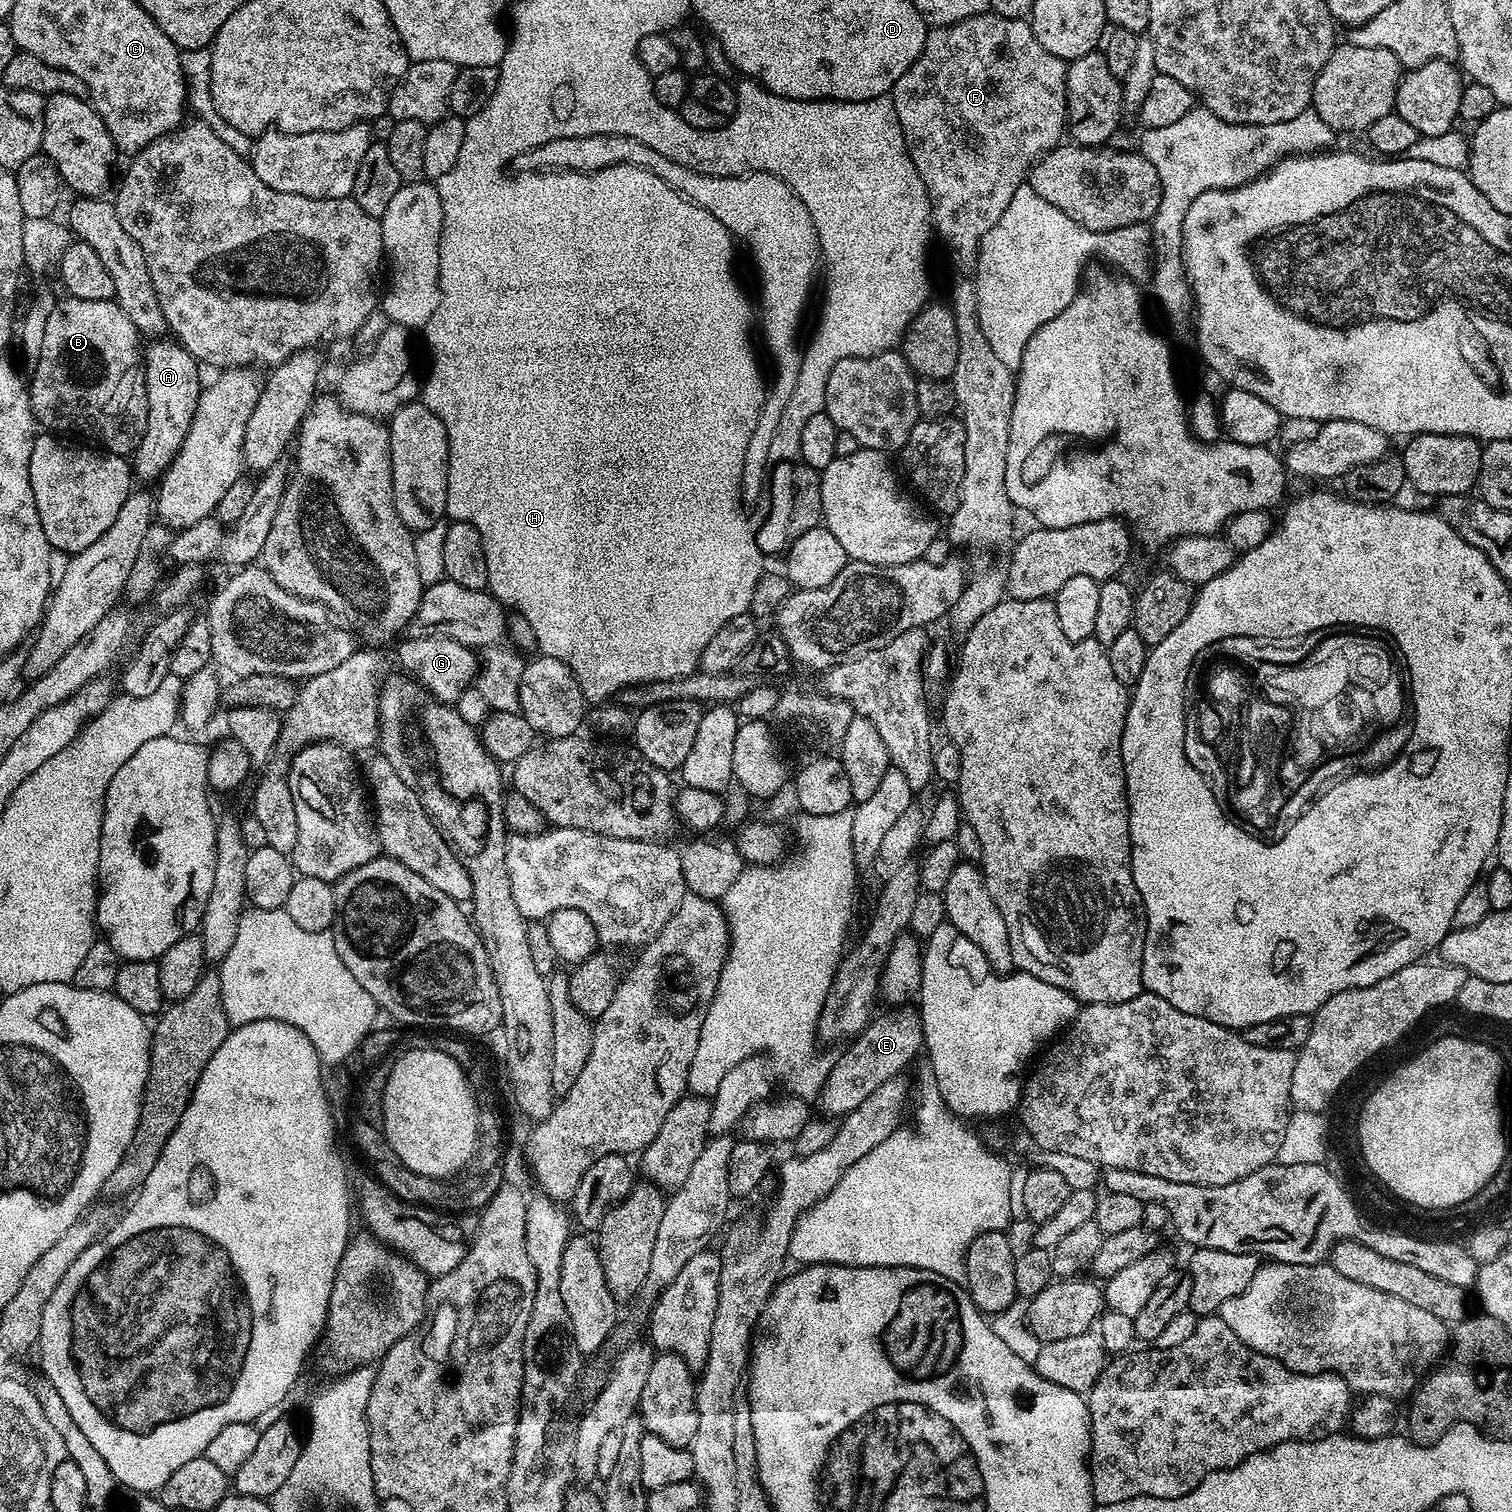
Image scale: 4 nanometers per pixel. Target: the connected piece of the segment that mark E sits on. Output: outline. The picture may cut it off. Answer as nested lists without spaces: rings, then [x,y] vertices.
[[[900,1006],[888,1010],[885,1016],[877,1015],[869,1020],[859,1036],[847,1045],[848,1048],[840,1057],[832,1060],[832,1068],[818,1093],[818,1101],[835,1118],[843,1118],[853,1112],[882,1082],[897,1079],[900,1071],[915,1058],[921,1055],[924,1048],[924,1031],[919,1011],[912,1006]]]

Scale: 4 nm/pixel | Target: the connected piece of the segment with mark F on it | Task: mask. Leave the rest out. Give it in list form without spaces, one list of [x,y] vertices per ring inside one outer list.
[[[985,10],[976,13],[975,16],[944,22],[941,28],[933,27],[928,33],[922,54],[918,54],[918,58],[910,66],[910,70],[906,70],[906,74],[902,74],[902,78],[898,78],[890,95],[894,102],[894,110],[898,114],[898,122],[904,131],[905,141],[908,143],[908,152],[912,156],[918,174],[924,179],[928,195],[931,197],[935,235],[937,237],[940,235],[952,247],[954,267],[975,269],[978,264],[980,239],[1000,221],[1010,198],[1015,194],[1017,188],[1025,183],[1026,177],[1031,173],[1032,165],[1045,152],[1051,151],[1065,139],[1068,124],[1068,64],[1062,58],[1052,54],[1050,50],[1046,50],[1046,46],[1042,46],[1042,42],[1038,42],[1032,25],[1027,19]]]

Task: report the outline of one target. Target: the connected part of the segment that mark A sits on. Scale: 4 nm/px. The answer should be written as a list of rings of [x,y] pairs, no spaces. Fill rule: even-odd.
[[[156,338],[149,344],[152,345],[149,348],[147,345],[142,352],[142,371],[148,403],[146,430],[130,463],[137,481],[156,482],[167,472],[176,455],[180,453],[180,447],[194,418],[194,410],[198,406],[202,383],[200,384],[201,369],[198,367],[198,361],[181,344],[168,338]]]

